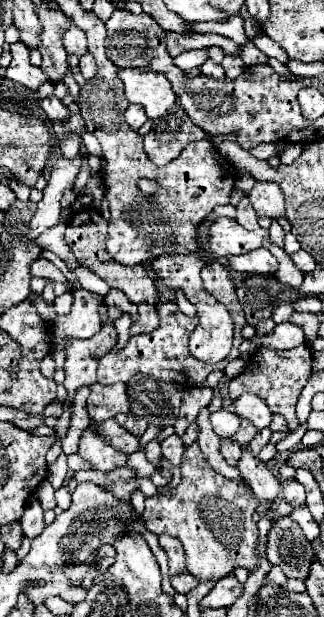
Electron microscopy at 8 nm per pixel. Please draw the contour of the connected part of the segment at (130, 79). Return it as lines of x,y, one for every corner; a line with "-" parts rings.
127,68
119,70
119,76
125,84
125,98
133,104
141,104
151,120
161,118
177,100
171,82
161,72

